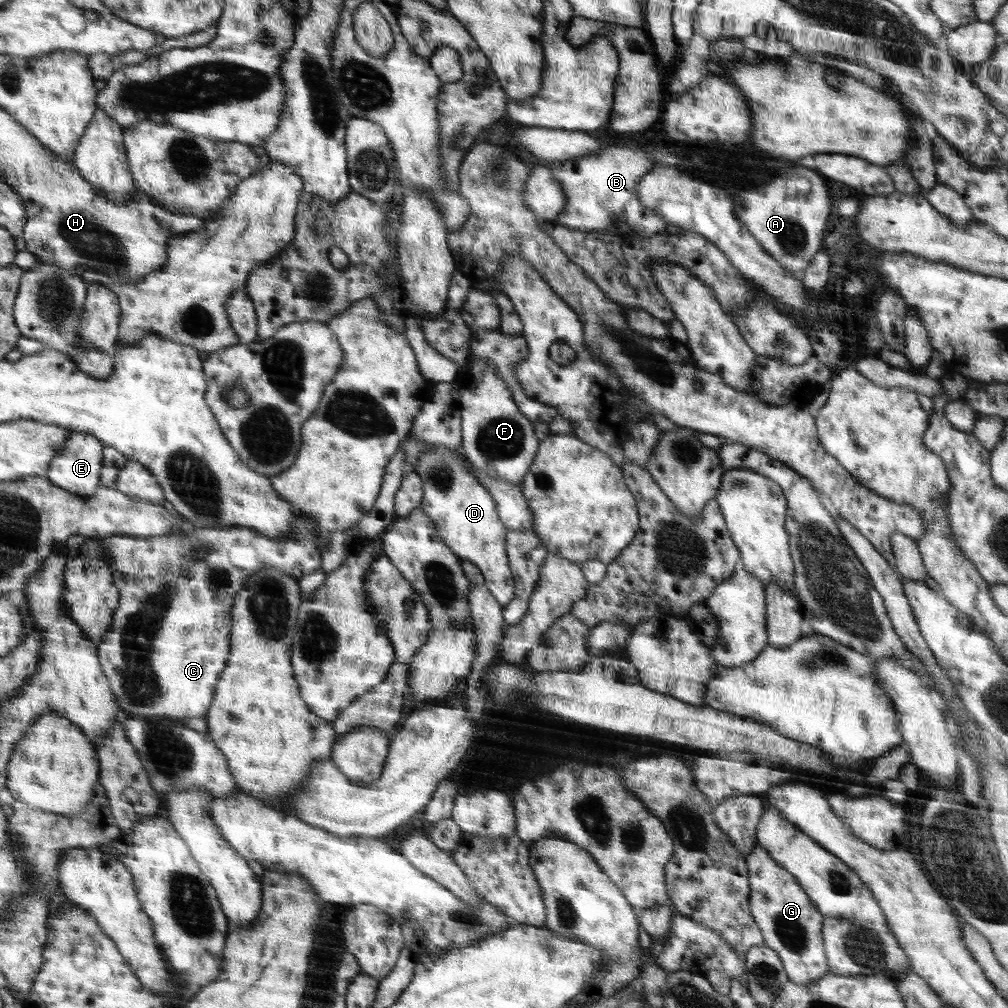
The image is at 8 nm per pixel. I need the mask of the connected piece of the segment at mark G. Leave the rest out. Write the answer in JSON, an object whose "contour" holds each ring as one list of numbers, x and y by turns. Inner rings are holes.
{"contour":[[756,844,754,849,746,855,747,867,750,869,751,883,751,913,754,914,758,928,762,930,765,946,772,948,778,954,787,979,795,984,810,984,822,979,828,974,826,966,826,950,822,946,822,920,824,916,816,909,811,897,799,883,799,880,780,865,764,847]]}

